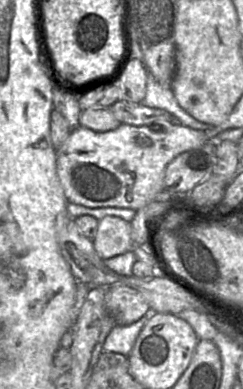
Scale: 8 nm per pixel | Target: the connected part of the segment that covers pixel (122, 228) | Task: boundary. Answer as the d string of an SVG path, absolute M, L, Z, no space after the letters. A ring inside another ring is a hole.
M106 216L98 221L93 245L101 259L105 260L128 251L135 244L131 238L131 223L116 216Z

